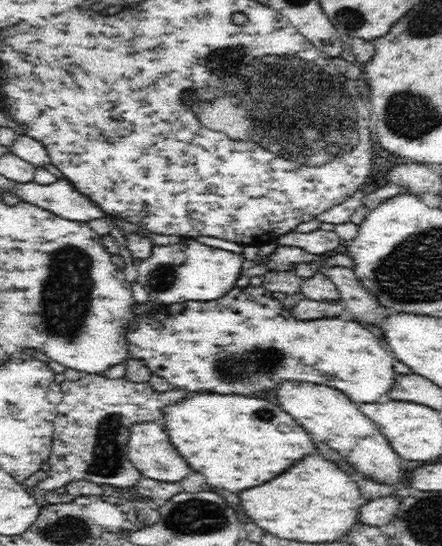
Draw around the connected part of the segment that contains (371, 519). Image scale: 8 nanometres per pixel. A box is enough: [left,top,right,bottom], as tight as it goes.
[358,494,401,529]

